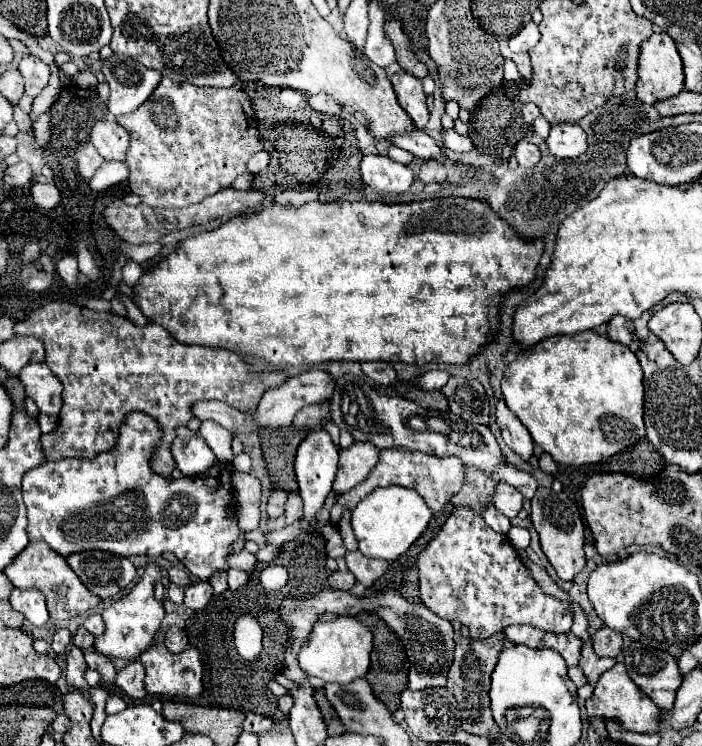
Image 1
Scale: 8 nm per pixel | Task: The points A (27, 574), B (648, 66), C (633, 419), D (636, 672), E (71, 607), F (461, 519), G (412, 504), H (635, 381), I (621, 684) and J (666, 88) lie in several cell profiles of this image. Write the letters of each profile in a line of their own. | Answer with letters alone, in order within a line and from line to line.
A E
B J
C H
D
F
G
I

